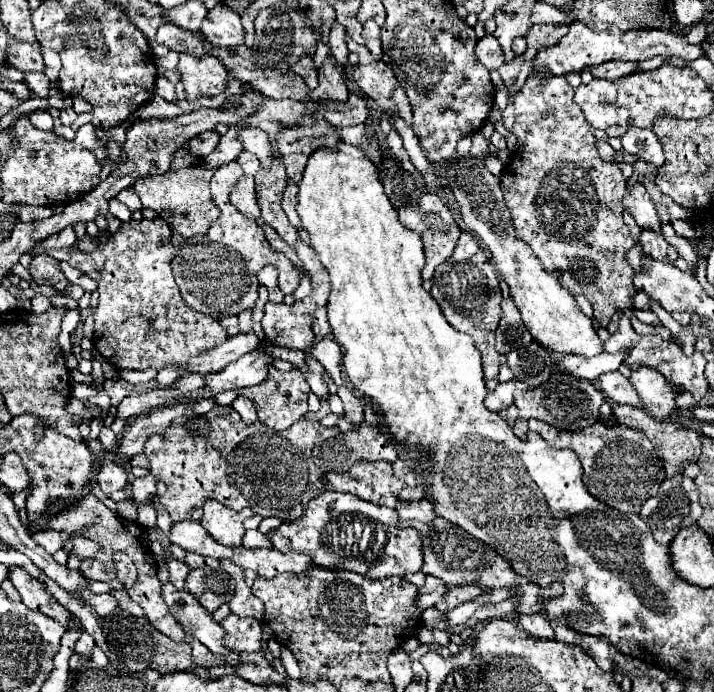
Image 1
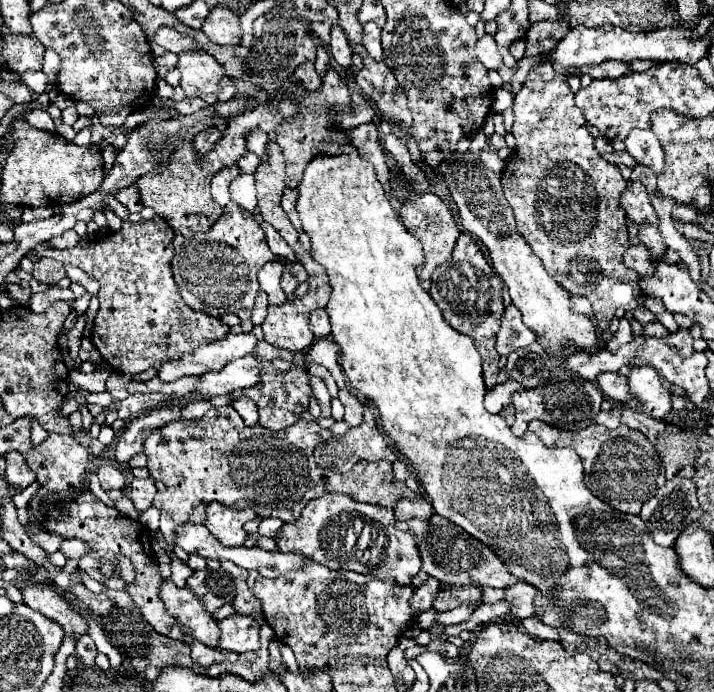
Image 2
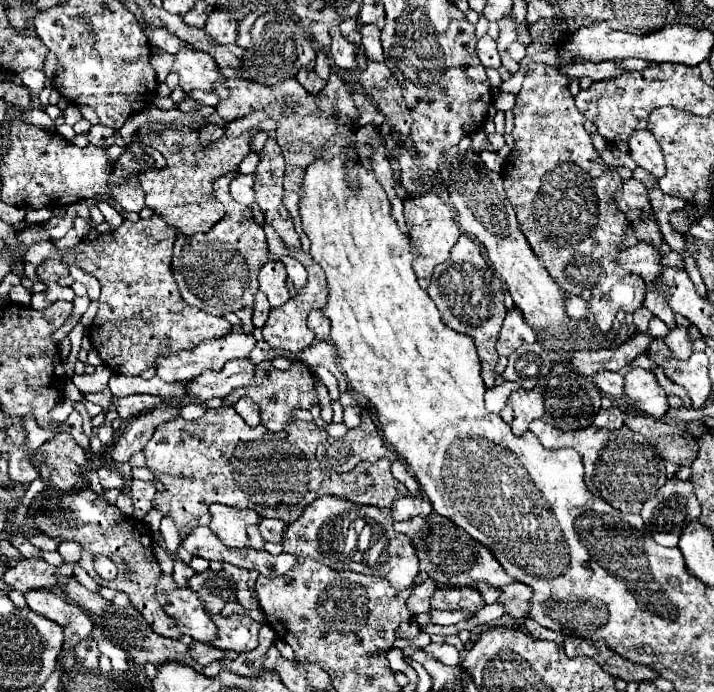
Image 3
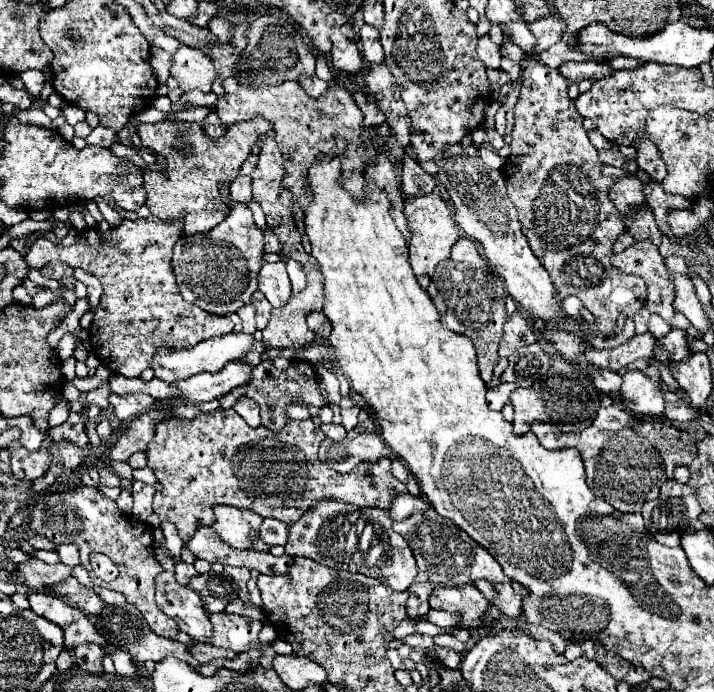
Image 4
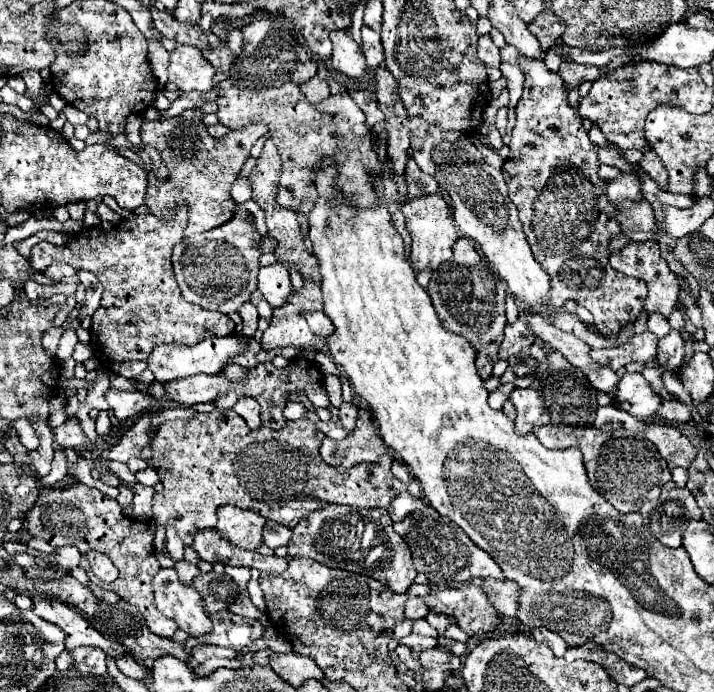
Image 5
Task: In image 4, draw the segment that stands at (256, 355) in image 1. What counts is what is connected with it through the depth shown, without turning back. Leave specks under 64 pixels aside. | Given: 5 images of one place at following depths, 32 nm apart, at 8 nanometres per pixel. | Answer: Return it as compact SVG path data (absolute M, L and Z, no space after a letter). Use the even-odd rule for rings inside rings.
M228 362L220 372L204 372L190 376L188 380L176 382L174 388L178 390L176 398L182 398L190 404L208 402L228 394L232 388L242 386L248 382L252 374L252 366L242 362Z

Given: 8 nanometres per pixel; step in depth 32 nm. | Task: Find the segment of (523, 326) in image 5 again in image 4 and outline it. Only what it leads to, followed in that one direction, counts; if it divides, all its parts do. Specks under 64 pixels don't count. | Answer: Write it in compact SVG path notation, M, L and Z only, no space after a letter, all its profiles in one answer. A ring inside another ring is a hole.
M514 314L504 324L504 336L502 336L498 354L502 358L508 358L512 352L516 352L518 348L522 348L526 344L532 344L532 342L536 342L536 334L528 326L528 320L524 320L524 316L520 316L520 314Z

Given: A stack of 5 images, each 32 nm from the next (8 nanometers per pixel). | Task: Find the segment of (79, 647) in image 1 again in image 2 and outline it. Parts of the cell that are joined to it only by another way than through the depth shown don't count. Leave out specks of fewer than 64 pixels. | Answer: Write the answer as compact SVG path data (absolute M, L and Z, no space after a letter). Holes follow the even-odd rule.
M82 636L78 638L76 642L76 656L82 660L84 666L94 666L94 658L96 658L98 650L96 650L96 644L90 636Z

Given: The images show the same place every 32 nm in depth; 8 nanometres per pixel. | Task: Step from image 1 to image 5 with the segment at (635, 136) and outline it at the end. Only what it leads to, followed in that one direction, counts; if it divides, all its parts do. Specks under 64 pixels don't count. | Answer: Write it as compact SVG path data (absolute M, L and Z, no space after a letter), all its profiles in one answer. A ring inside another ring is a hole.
M646 150L644 158L642 158L642 162L638 166L648 172L648 176L658 184L658 188L662 192L668 192L668 172L662 166L662 162L658 160L658 156L656 156L654 150Z

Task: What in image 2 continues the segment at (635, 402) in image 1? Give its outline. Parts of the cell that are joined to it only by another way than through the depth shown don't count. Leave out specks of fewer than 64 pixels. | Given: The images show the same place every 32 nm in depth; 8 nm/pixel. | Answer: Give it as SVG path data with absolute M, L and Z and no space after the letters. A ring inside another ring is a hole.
M606 372L606 374L600 374L600 376L596 376L596 382L598 382L598 386L600 386L600 390L602 390L602 394L606 396L606 398L610 398L610 400L616 400L616 402L632 402L632 404L636 404L636 400L634 400L634 396L628 392L628 380L626 380L626 376L622 376L620 372Z

